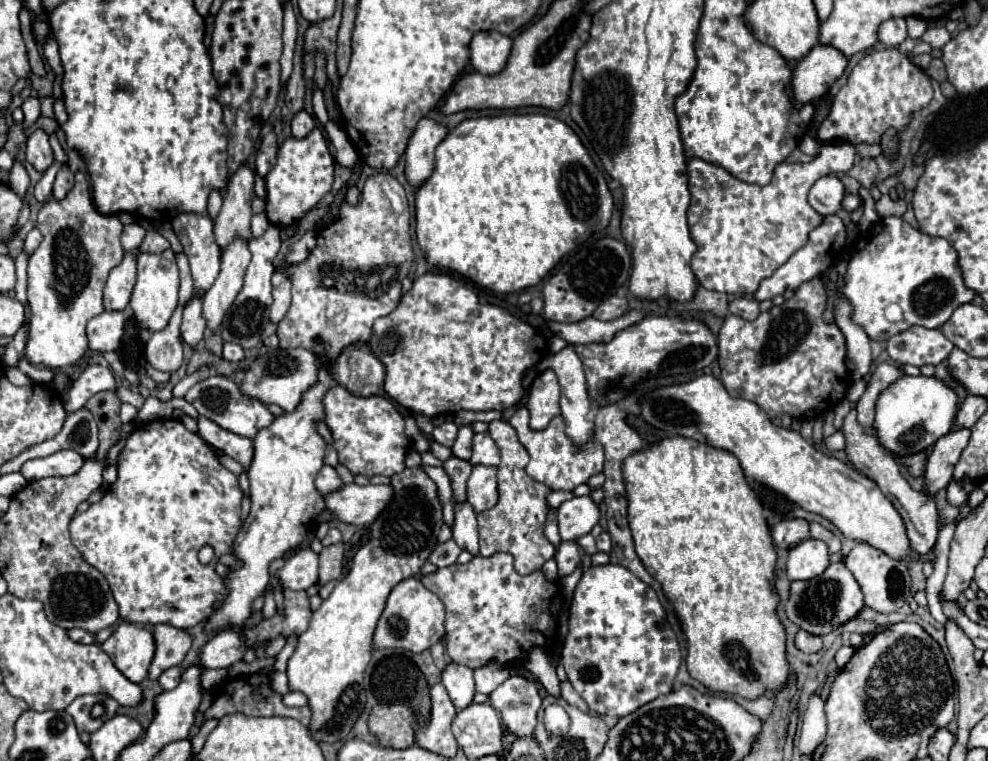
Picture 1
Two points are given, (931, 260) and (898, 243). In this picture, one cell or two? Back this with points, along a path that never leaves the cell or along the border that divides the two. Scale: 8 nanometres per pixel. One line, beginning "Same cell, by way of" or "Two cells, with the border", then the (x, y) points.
Same cell, by way of (891, 255)

